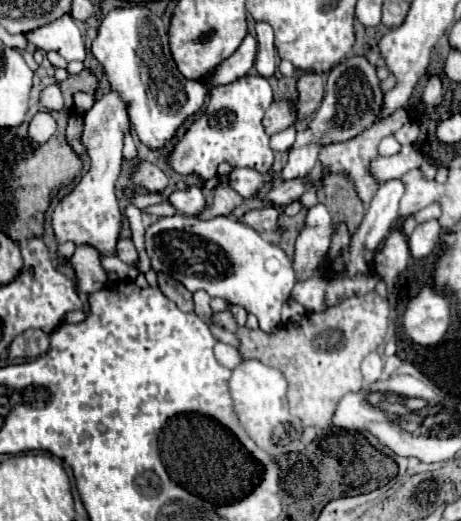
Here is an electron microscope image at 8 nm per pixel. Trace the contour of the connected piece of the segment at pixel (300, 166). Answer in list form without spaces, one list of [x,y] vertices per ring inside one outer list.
[[[354,56],[340,62],[328,74],[322,106],[318,108],[316,116],[308,122],[306,130],[296,136],[296,142],[290,148],[288,164],[280,172],[280,180],[306,176],[314,168],[322,146],[356,138],[380,118],[382,106],[384,106],[384,90],[380,88],[380,78],[376,76],[376,70],[368,64],[368,60],[364,56]]]

